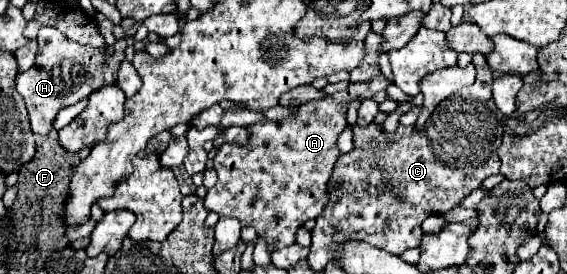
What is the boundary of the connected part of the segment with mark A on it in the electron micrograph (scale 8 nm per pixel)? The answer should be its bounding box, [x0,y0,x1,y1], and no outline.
[204,75,388,251]

